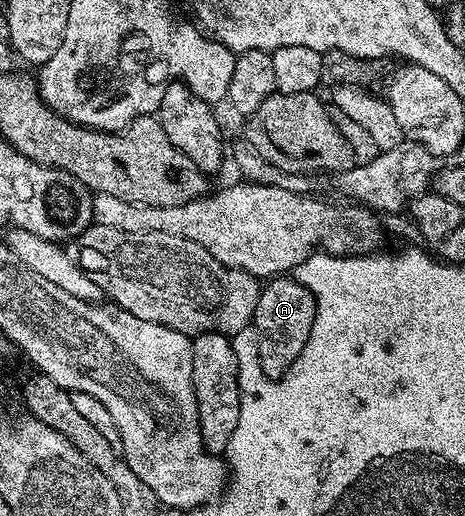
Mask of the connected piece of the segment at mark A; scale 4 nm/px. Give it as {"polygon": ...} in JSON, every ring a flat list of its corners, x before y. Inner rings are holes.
{"polygon":[[282,274,271,279,270,284,258,293,252,321,253,331,258,331,258,357,256,363,267,380,279,380,296,362,306,344,316,318,314,295,297,278]]}

